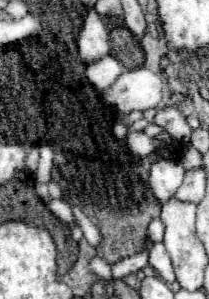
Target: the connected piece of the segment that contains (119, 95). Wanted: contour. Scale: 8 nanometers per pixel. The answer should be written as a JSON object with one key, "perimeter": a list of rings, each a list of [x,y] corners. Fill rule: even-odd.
{"perimeter":[[[136,67],[124,71],[118,81],[102,91],[104,101],[114,105],[120,113],[146,111],[162,99],[162,79],[148,67]]]}

